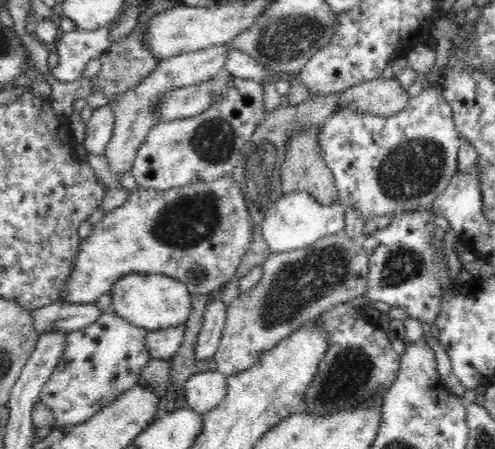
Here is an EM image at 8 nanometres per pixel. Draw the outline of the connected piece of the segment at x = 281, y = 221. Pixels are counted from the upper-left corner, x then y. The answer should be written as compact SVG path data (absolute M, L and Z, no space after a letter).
M290 192L283 194L270 205L261 227L270 252L280 254L280 252L300 250L316 243L323 236L343 231L345 207L338 202L331 205L320 204L307 192Z

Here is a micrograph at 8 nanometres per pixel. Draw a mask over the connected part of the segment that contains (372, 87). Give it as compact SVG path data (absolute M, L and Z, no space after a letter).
M378 77L351 86L339 93L338 109L354 109L373 116L396 116L409 101L409 95L398 79Z

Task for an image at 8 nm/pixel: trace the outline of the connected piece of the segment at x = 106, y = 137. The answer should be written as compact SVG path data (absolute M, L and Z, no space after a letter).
M108 104L93 110L92 117L86 124L86 138L83 145L87 154L102 156L105 148L113 136L115 128L115 114L112 107Z

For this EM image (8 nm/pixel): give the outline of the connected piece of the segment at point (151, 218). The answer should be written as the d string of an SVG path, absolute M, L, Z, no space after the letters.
M233 176L164 192L138 186L120 208L105 214L92 234L81 240L80 254L59 296L72 303L96 302L122 276L137 273L174 278L186 284L192 296L210 294L234 277L252 236L254 223Z

